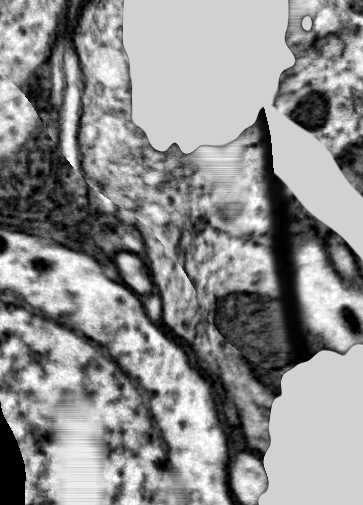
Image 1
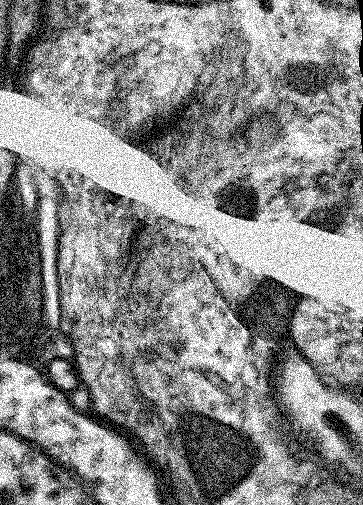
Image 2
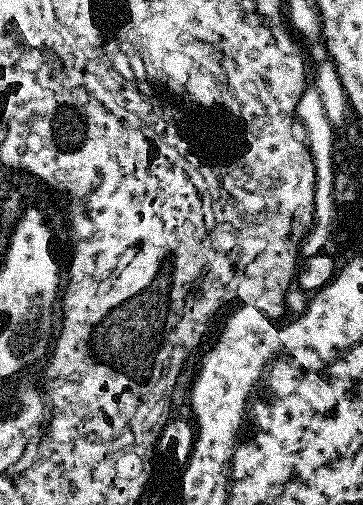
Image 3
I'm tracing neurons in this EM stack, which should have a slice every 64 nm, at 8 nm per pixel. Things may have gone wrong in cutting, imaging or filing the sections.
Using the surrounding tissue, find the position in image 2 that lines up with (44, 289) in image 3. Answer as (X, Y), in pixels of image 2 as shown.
(287, 401)

